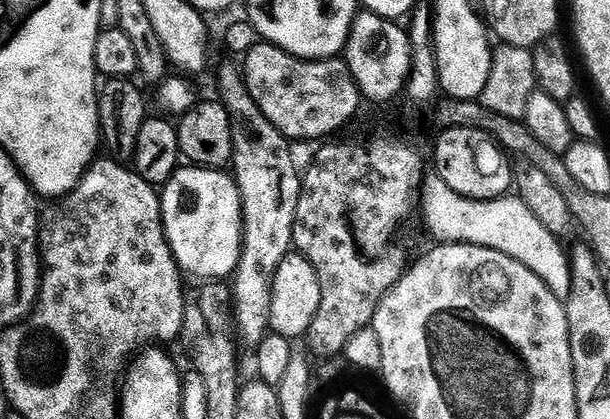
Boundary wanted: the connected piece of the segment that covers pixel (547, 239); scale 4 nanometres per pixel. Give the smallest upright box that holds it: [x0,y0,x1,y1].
[421,172,571,300]

